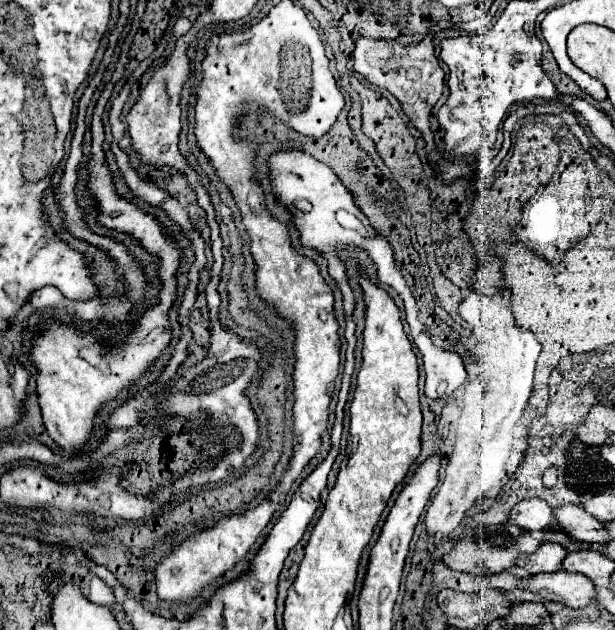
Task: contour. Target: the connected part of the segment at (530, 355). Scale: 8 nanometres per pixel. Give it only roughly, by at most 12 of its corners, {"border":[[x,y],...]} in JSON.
{"border":[[508,288],[458,312],[480,338],[454,452],[426,512],[448,536],[526,452],[540,344]]}

